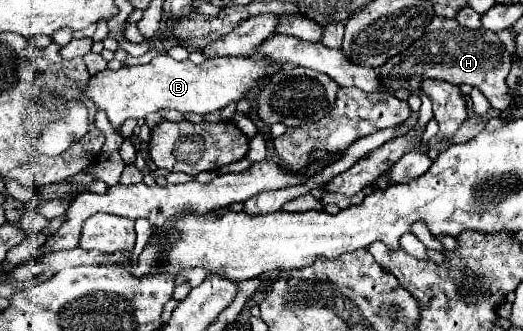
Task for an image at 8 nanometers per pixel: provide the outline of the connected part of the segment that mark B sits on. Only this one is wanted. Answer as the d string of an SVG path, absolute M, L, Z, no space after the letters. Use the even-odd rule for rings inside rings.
M169 54L153 58L145 66L123 66L121 70L103 70L89 78L81 94L91 100L97 110L103 110L109 122L119 128L127 118L145 118L147 114L161 110L179 110L205 114L217 108L225 108L229 102L237 102L255 88L255 82L263 76L275 72L275 66L269 62L255 62L251 58L233 58L233 56L215 56L209 58L203 66L191 64L191 60L177 62Z

